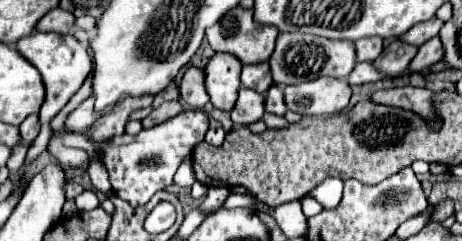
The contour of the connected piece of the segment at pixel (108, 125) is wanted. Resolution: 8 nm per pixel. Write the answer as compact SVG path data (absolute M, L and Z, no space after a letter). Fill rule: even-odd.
M139 97L139 99L123 99L119 101L109 113L105 113L103 117L99 117L93 127L91 127L91 137L95 141L97 139L111 139L115 135L121 135L125 129L125 123L129 119L129 113L133 109L141 109L141 107L151 107L153 97Z

